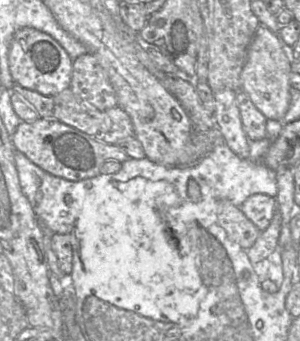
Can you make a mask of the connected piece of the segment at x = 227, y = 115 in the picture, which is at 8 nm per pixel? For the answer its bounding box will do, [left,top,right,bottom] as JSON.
[213,89,249,159]

